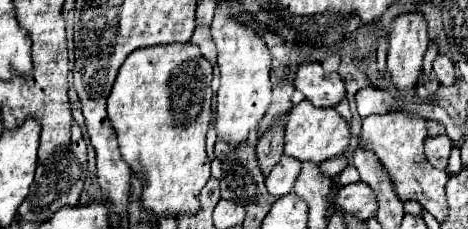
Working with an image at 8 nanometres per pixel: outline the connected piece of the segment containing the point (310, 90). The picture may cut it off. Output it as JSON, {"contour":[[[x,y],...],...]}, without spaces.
{"contour":[[[304,60],[298,66],[294,88],[300,90],[316,108],[332,108],[346,98],[344,82],[336,72],[328,74],[316,60]]]}

